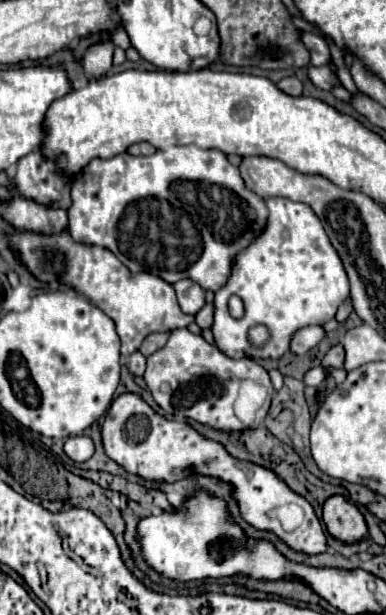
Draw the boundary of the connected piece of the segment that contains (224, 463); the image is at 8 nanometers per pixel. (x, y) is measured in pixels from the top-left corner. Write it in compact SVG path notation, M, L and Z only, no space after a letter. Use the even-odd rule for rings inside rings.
M124 393L112 401L112 407L108 409L106 421L102 425L102 443L110 459L122 465L128 473L134 473L144 479L178 481L190 473L224 479L234 485L236 489L234 495L236 495L236 501L240 503L240 513L252 527L274 531L282 541L286 541L286 545L290 545L296 551L304 551L312 555L312 553L324 553L328 549L326 535L322 531L322 525L312 505L304 497L294 493L274 471L254 465L250 461L232 457L224 449L224 445L200 435L188 423L178 423L162 417L136 393ZM288 503L296 503L304 507L304 521L294 531L284 531L280 521L268 515L268 511Z

